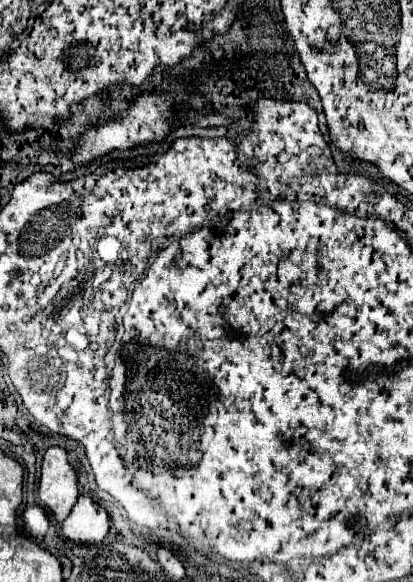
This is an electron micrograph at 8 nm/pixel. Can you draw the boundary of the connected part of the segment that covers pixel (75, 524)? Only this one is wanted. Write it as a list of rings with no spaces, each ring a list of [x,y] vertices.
[[[80,497],[62,525],[62,535],[74,545],[104,541],[110,531],[110,515],[92,497]]]

